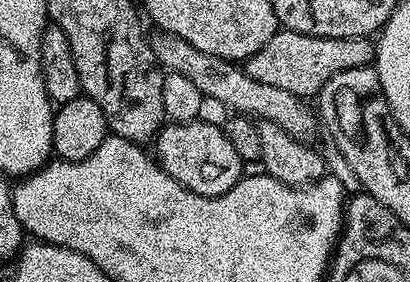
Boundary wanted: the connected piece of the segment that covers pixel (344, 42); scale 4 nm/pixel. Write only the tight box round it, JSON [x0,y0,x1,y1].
[244,30,375,98]

